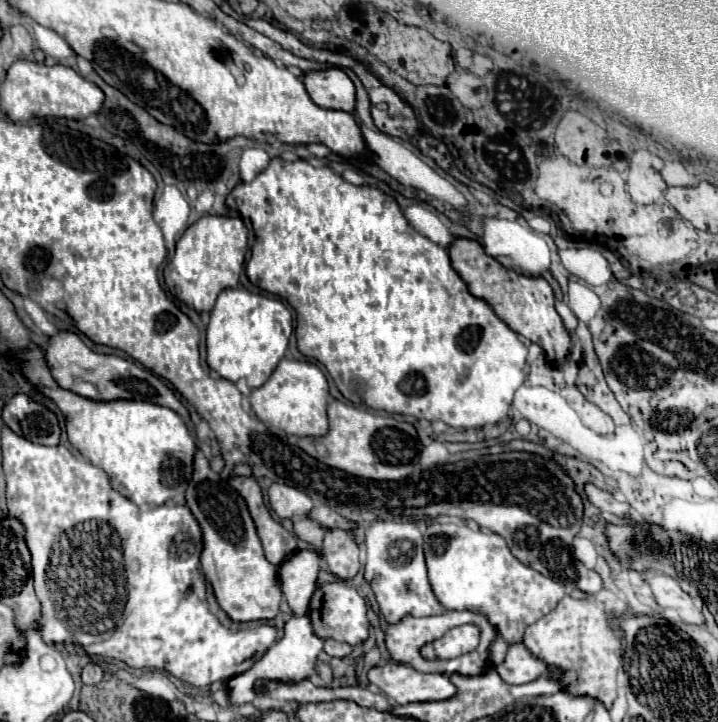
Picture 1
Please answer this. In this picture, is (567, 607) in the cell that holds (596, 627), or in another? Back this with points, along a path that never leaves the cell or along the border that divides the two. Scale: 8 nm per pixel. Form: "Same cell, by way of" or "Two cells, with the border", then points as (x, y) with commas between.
Same cell, by way of (591, 616)

